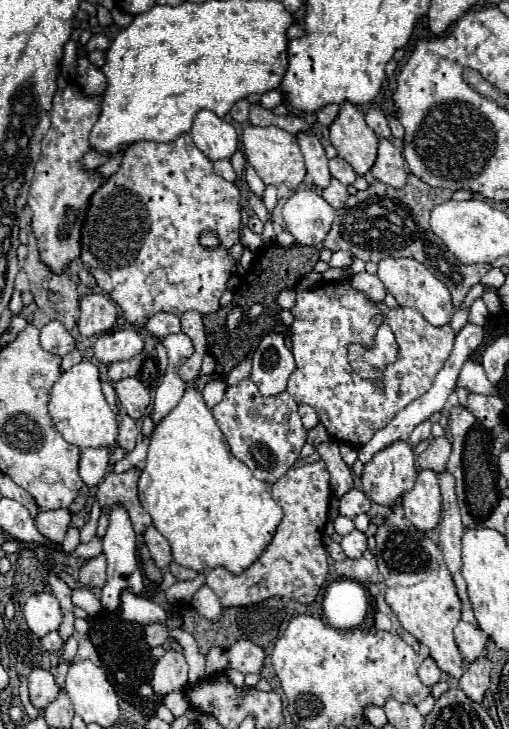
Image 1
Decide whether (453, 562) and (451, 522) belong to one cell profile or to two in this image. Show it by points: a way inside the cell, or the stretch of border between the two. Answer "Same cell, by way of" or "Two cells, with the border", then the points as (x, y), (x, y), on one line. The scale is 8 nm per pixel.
Same cell, by way of (446, 538)

